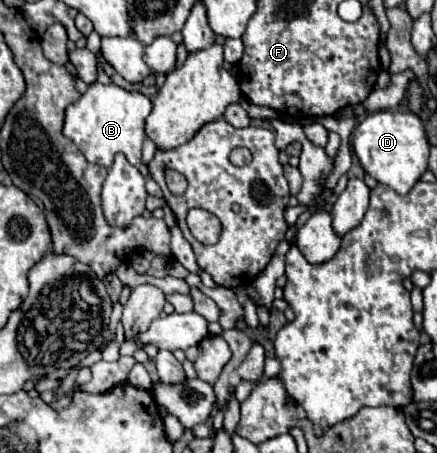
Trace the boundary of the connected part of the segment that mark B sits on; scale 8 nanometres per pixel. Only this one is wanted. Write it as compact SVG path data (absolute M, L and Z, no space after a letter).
M99 81L91 83L89 89L79 97L77 103L65 109L63 133L69 137L87 161L111 167L115 153L125 153L127 161L137 167L144 177L151 177L148 167L141 162L143 139L145 139L145 120L151 113L151 99L143 93L131 93L115 83L103 85Z

